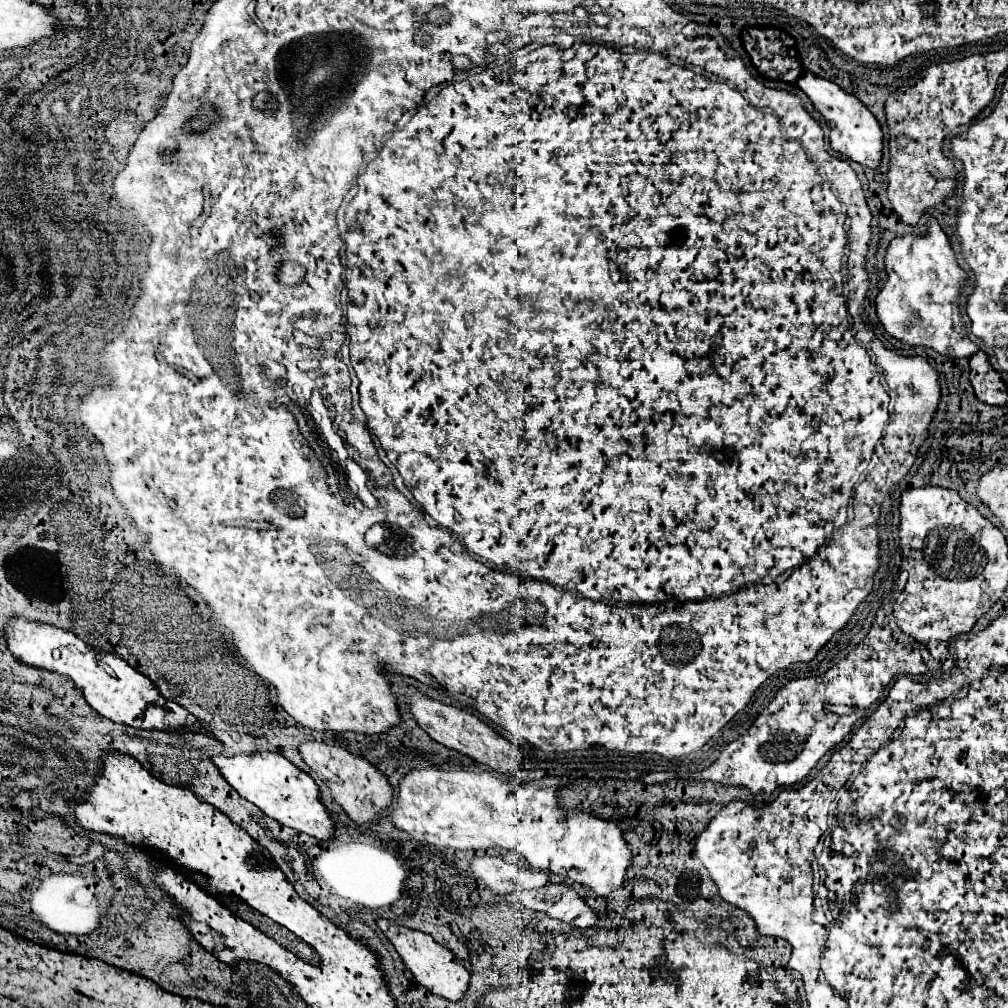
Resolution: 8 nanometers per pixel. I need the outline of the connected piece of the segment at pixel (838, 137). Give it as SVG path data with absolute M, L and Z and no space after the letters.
M804 70L802 76L796 80L796 86L812 100L814 108L826 118L830 124L830 146L832 150L840 152L842 156L860 162L862 166L876 168L882 156L882 128L874 114L850 92L842 90L838 84L824 80L810 70Z

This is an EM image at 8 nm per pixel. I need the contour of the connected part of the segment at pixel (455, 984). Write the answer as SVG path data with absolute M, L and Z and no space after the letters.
M378 918L376 920L378 928L384 932L384 936L394 944L396 952L400 954L402 962L406 964L406 968L414 974L416 982L426 986L432 994L438 994L442 998L448 998L448 1000L460 1000L468 988L468 980L470 980L470 974L468 970L464 970L464 966L452 956L452 952L444 946L440 946L438 942L434 942L434 938L430 934L424 934L424 932L418 932L418 930L410 930L410 928L404 928L400 924L394 924L386 918Z

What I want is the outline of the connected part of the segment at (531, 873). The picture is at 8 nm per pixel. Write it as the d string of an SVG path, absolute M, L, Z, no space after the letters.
M476 856L472 858L468 870L496 894L512 894L548 884L546 872L508 864L500 856Z

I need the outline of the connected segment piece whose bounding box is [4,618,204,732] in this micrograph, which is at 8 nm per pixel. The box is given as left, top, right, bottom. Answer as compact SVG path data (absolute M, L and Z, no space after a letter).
M30 618L8 620L4 626L4 638L8 640L8 650L14 654L14 658L18 658L28 666L68 676L76 684L76 688L84 692L86 702L98 714L114 722L122 722L134 728L156 728L156 730L174 730L178 726L188 726L192 730L204 732L198 726L198 720L188 714L188 710L160 696L158 688L144 674L136 672L120 656L90 646L84 638L78 638L72 630L34 622Z

